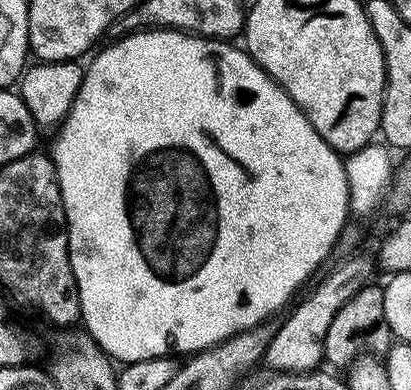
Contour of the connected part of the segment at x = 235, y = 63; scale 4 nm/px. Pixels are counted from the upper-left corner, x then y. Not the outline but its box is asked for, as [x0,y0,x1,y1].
[52,29,351,365]

